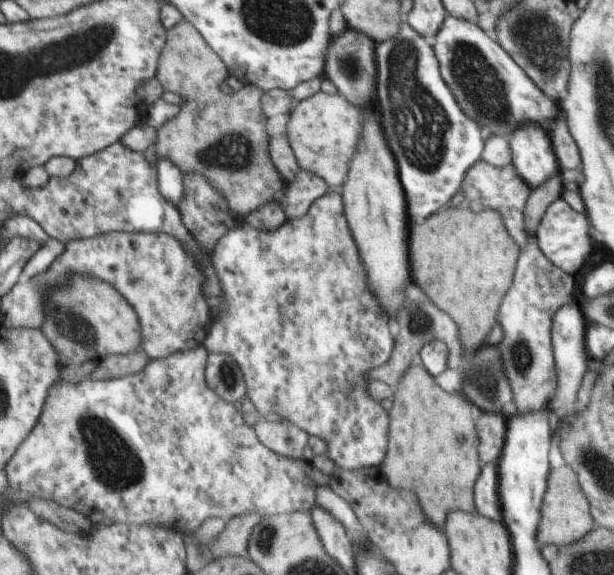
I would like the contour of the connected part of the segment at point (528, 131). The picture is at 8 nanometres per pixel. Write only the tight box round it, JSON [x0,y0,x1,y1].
[509,120,560,191]

